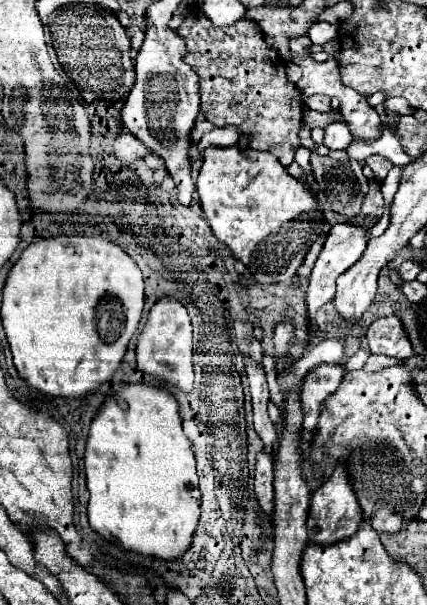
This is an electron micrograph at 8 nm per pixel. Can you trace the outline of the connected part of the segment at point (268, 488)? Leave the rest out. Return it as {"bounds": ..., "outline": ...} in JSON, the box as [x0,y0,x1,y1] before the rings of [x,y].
{"bounds":[255,453,274,513],"outline":[[[257,453],[257,469],[255,469],[255,495],[265,513],[274,511],[274,460],[267,453]]]}

